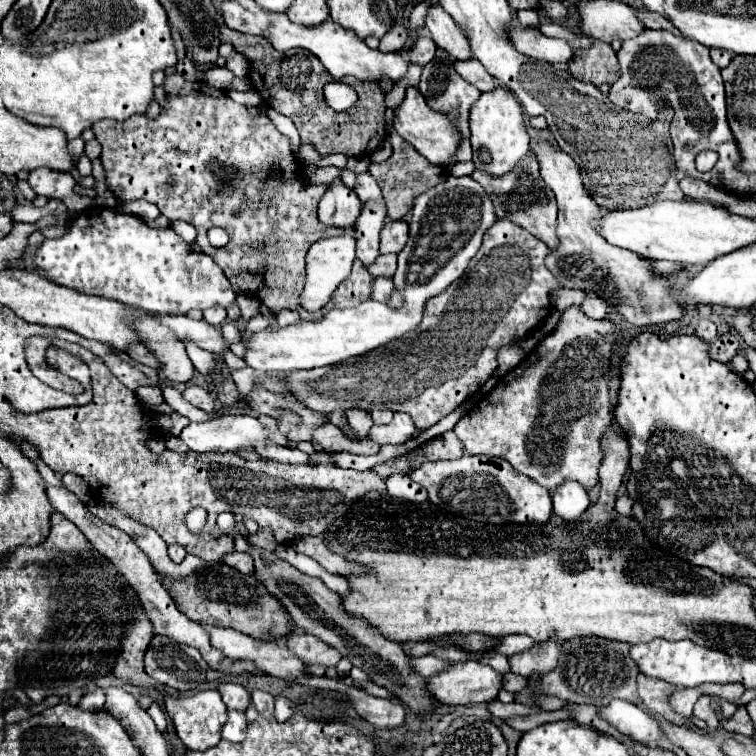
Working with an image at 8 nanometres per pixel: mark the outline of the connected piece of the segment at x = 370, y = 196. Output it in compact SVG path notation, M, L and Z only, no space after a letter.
M364 172L364 174L358 174L358 176L356 176L354 192L358 194L358 198L360 198L362 202L368 202L368 200L374 200L374 198L380 198L380 196L382 196L380 186L378 186L376 180L370 176L370 172Z

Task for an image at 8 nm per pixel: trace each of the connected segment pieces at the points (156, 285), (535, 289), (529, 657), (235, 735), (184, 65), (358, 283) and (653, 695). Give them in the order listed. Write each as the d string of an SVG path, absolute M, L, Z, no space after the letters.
M96 208L84 210L74 224L68 228L68 232L58 238L50 240L46 238L36 254L36 270L50 278L52 282L84 292L94 294L102 298L112 298L118 302L124 302L128 306L136 306L140 310L148 310L150 314L186 314L192 308L210 308L216 304L222 304L224 308L232 306L236 300L236 294L230 286L230 280L222 272L222 268L204 252L198 252L190 244L186 244L174 230L154 230L148 228L142 218L120 214L108 208Z
M498 220L486 230L482 246L470 260L468 270L462 274L462 278L458 278L458 282L452 282L442 294L430 298L424 304L422 322L414 332L406 334L400 340L392 340L386 346L380 346L378 350L370 350L368 354L354 356L334 366L286 374L286 382L278 382L278 374L274 374L270 382L266 382L266 386L270 386L270 390L294 390L300 402L306 402L306 406L312 406L312 410L320 412L350 408L360 408L366 412L374 408L406 412L412 416L418 430L426 430L448 416L452 410L456 410L468 396L476 394L484 386L484 382L498 368L496 354L502 346L514 344L518 342L518 338L524 338L546 318L546 314L550 314L552 304L548 296L550 290L558 288L558 282L554 282L550 270L546 270L544 258L546 244L542 240L528 234L520 226Z
M540 642L528 652L510 656L510 670L520 676L530 676L530 674L546 674L550 668L554 668L554 662L558 662L558 654L562 650L560 642Z
M228 712L228 722L222 728L222 738L230 742L242 742L246 738L246 714L244 712Z
M189 59L180 60L176 64L176 72L178 74L182 74L186 80L204 80L204 72L202 70L198 70L196 66L194 66L194 62Z
M355 259L350 276L336 288L330 302L324 306L324 312L332 308L350 308L358 306L364 300L370 300L372 290L372 276L364 268L359 259Z
M640 674L638 676L638 692L640 692L644 706L650 708L650 712L656 712L656 714L664 716L666 720L684 726L686 718L682 718L668 706L668 696L674 692L674 686L670 686L668 682L656 680L656 678L646 678L646 674Z

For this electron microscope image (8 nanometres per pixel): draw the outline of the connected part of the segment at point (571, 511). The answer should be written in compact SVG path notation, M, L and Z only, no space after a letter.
M572 480L554 488L552 502L554 502L554 514L566 520L578 518L590 506L588 492L578 482L572 482Z

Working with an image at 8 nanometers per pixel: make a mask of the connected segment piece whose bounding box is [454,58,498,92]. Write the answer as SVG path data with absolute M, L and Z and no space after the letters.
M470 58L470 60L456 60L454 62L454 68L456 72L470 84L474 84L478 90L482 92L488 92L488 90L494 90L494 86L498 86L498 80L492 78L486 68L476 60L476 58Z

